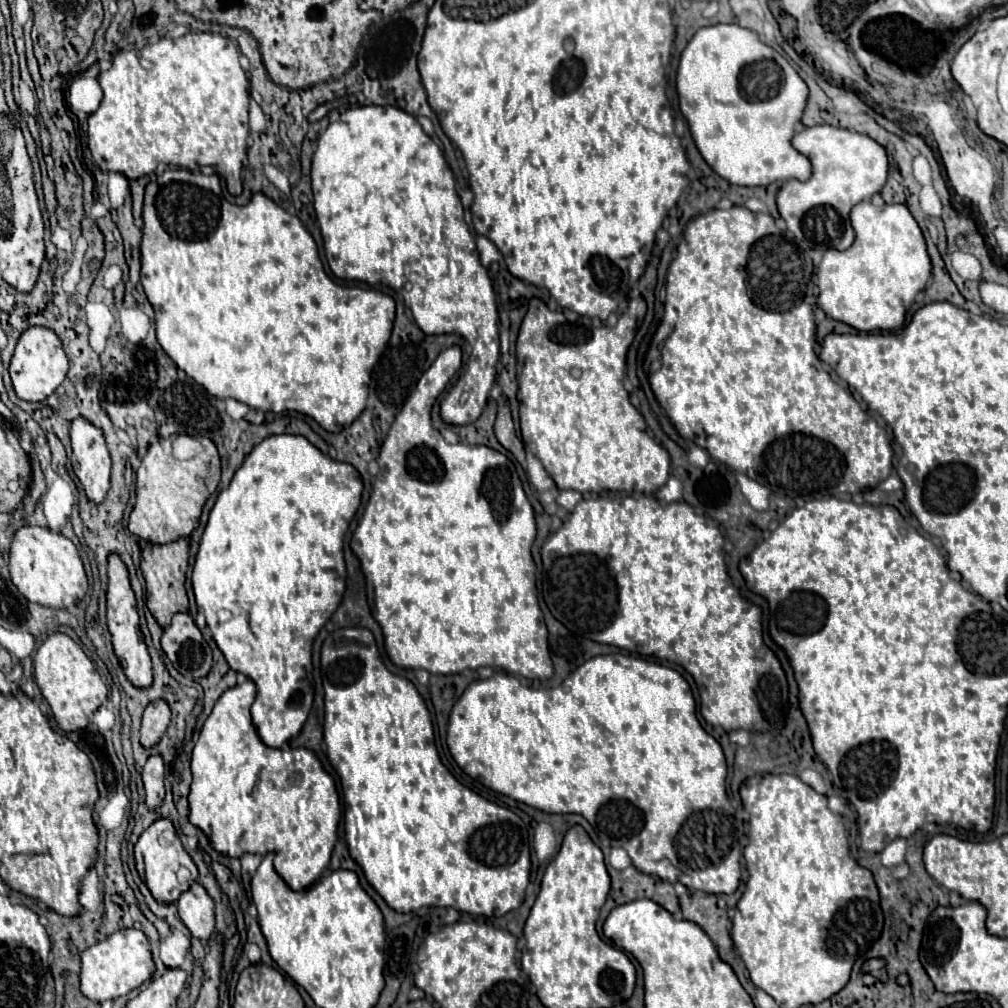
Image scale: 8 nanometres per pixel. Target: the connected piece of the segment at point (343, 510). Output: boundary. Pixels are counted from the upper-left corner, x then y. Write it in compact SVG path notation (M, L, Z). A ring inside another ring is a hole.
M273 434L273 436L267 436L261 444L257 444L251 450L251 454L245 458L241 468L235 472L229 488L219 492L217 502L209 514L209 522L205 526L205 532L203 532L203 538L199 544L199 552L197 552L195 566L193 566L193 578L191 578L197 606L205 614L207 626L213 634L213 640L217 642L219 650L227 658L229 666L235 672L247 674L257 684L257 698L255 698L255 704L251 706L251 716L253 716L253 724L257 726L261 740L271 748L281 748L289 738L297 736L309 716L311 706L313 706L313 684L311 684L311 676L309 676L311 648L313 648L315 636L319 634L323 624L329 620L329 616L335 612L335 608L339 606L343 592L345 592L347 572L345 572L345 560L343 560L343 534L349 528L349 522L359 508L361 492L363 492L361 474L351 464L337 462L337 460L325 456L305 436Z

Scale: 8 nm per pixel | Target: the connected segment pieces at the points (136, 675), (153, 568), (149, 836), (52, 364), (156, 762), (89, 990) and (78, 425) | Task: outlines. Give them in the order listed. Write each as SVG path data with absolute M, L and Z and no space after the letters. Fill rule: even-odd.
M111 554L109 556L109 564L107 564L107 574L109 574L109 588L107 588L107 624L109 624L109 632L113 636L113 648L115 654L123 666L125 676L133 682L133 686L137 688L147 688L153 680L151 674L151 658L143 640L143 632L139 630L139 612L137 612L137 600L135 600L135 592L131 588L129 582L129 572L127 566L123 564L119 554Z
M185 538L165 546L143 544L141 548L141 570L147 582L147 608L157 618L161 628L167 628L171 624L173 614L187 612L189 608L189 600L185 592L185 572L189 566L187 560L189 560L189 542Z
M169 818L155 820L135 842L135 864L141 880L149 886L153 896L165 904L177 902L181 892L191 888L197 880L197 866L191 856L183 850L183 844Z
M31 326L19 336L13 358L11 358L9 374L11 374L11 380L13 380L15 392L21 400L27 400L27 402L45 400L65 380L67 370L69 370L67 354L63 350L63 344L61 344L59 336L51 328Z
M153 754L147 758L145 766L143 766L143 784L145 784L145 792L147 792L147 806L151 810L155 810L165 796L165 788L163 788L163 776L165 776L165 764L163 764L163 756L161 754Z
M137 928L119 930L111 936L107 936L105 940L97 942L95 946L87 948L81 954L81 962L83 962L83 966L81 966L81 992L95 1002L115 1000L115 998L139 988L155 972L155 962L151 956L149 938Z
M85 418L71 422L71 448L73 448L73 472L85 486L89 500L101 502L109 490L111 458L101 428Z

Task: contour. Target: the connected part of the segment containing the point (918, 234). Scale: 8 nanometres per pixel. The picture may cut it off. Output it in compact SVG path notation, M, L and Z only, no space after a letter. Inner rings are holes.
M861 202L851 210L851 224L855 228L853 246L843 252L829 250L823 256L823 262L819 266L819 304L829 318L845 322L861 332L901 328L907 308L913 304L915 296L925 288L931 276L931 258L923 232L903 204L889 204L885 208L877 208L871 202Z

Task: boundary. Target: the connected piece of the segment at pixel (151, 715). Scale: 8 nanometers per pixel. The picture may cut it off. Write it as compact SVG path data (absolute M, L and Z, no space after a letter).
M165 700L151 702L143 712L141 722L141 744L143 746L155 746L161 738L161 734L167 730L167 724L171 722L171 710Z

